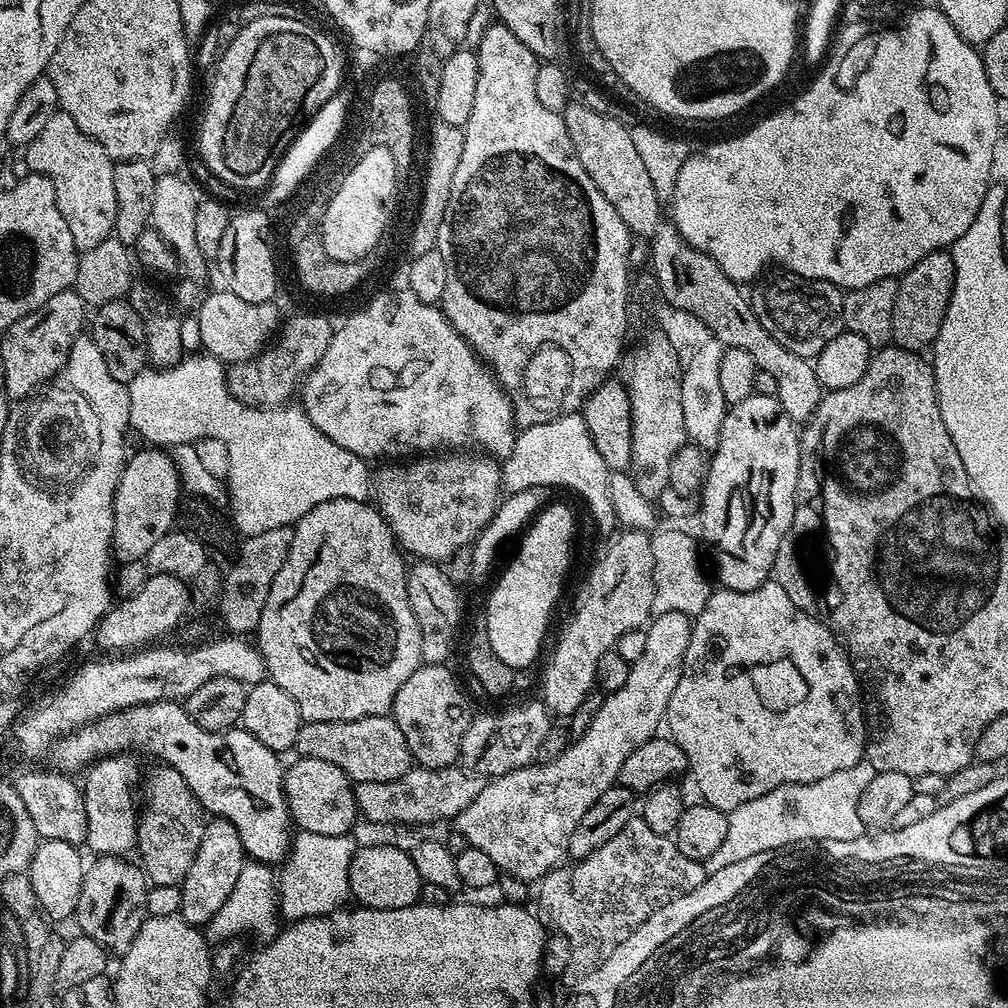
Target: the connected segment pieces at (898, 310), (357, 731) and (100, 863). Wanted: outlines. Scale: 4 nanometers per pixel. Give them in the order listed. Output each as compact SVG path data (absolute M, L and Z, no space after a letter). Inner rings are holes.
M948 250L931 252L898 280L898 298L894 302L894 330L892 344L908 352L923 353L935 344L938 330L942 330L942 318L946 318L946 306L954 290L954 262Z
M391 715L301 723L294 748L300 756L334 762L334 766L338 766L338 770L342 770L342 774L346 774L356 784L390 782L394 778L402 778L402 774L406 774L414 764L410 746L406 746L406 738L402 738L402 730L398 730Z
M101 856L95 857L96 861L89 863L84 869L82 878L82 894L78 894L78 906L74 917L74 924L77 924L79 931L83 935L94 938L109 953L123 954L134 940L141 925L146 919L147 894L150 889L150 881L144 874L139 863L122 856Z

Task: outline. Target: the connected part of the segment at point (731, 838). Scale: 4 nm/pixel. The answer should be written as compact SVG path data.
M861 762L846 766L846 770L838 770L838 774L826 774L826 778L814 782L783 784L762 794L762 798L738 806L728 813L726 839L715 854L710 854L706 862L708 871L717 872L734 862L754 858L754 854L775 853L805 842L853 840L865 835L862 818L858 818L858 798L862 798L862 790L870 786L870 778L876 774L874 766Z

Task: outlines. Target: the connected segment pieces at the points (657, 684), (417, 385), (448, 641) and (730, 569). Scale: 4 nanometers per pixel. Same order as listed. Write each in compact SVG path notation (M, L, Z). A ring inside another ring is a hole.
M678 612L653 615L646 628L646 650L642 650L642 658L631 661L630 678L626 678L622 690L605 695L602 706L588 729L575 737L568 749L554 762L533 763L505 776L489 779L482 794L478 794L474 802L470 802L454 817L455 831L461 832L471 847L484 851L500 867L501 873L508 875L509 872L516 880L533 882L547 876L563 861L560 859L565 859L568 839L570 834L574 834L574 826L578 826L582 814L586 814L586 810L590 810L590 806L598 802L600 795L619 781L622 762L626 762L629 754L642 746L642 742L657 735L656 727L659 724L661 727L668 715L670 694L674 694L674 686L678 686L691 633L692 620L687 615Z
M384 292L376 296L361 312L356 312L344 325L337 327L330 338L330 346L326 346L326 354L322 354L322 362L310 375L304 377L302 385L302 407L304 413L330 438L330 442L338 442L342 450L350 450L350 454L358 454L365 461L372 462L375 456L384 458L416 458L421 454L432 454L437 450L464 450L467 444L481 444L483 451L493 458L503 458L510 454L518 435L517 425L512 415L512 401L504 387L492 375L492 369L473 352L464 339L457 334L454 326L444 317L443 311L435 304L427 304L416 297L413 292Z
M416 562L407 569L406 598L422 638L421 661L426 664L443 664L449 658L460 632L460 592L456 584L436 562Z
M753 394L750 398L746 398L746 402L738 402L731 405L726 414L722 426L722 434L720 441L716 447L716 451L711 453L710 463L708 466L708 478L704 482L702 489L702 497L704 496L704 505L699 505L698 516L700 512L700 520L704 523L704 536L708 539L708 544L712 547L712 556L716 559L716 572L720 575L720 584L730 590L738 590L745 592L746 590L754 590L759 584L764 583L773 575L776 566L776 555L782 546L782 542L788 536L790 530L790 522L794 518L794 490L798 486L798 466L800 465L800 453L802 445L796 437L798 432L797 425L782 410L779 400L775 396L757 396Z

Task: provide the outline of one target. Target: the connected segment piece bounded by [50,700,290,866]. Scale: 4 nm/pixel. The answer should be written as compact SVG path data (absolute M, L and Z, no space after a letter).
M159 700L135 704L120 712L110 712L61 736L50 748L57 769L65 774L80 774L106 756L131 753L131 748L157 756L182 778L198 798L200 807L213 817L230 822L242 838L245 853L261 864L276 866L290 847L290 817L284 800L284 768L281 757L271 752L243 727L224 732L206 730L190 718L179 703Z

